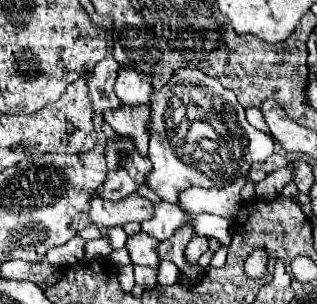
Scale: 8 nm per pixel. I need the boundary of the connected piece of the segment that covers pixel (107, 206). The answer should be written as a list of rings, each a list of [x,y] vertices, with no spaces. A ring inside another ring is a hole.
[[[133,193],[117,203],[109,203],[101,199],[99,195],[93,195],[91,201],[91,211],[89,211],[91,221],[99,229],[109,229],[109,227],[121,227],[129,221],[145,221],[153,217],[153,203],[139,193]]]

